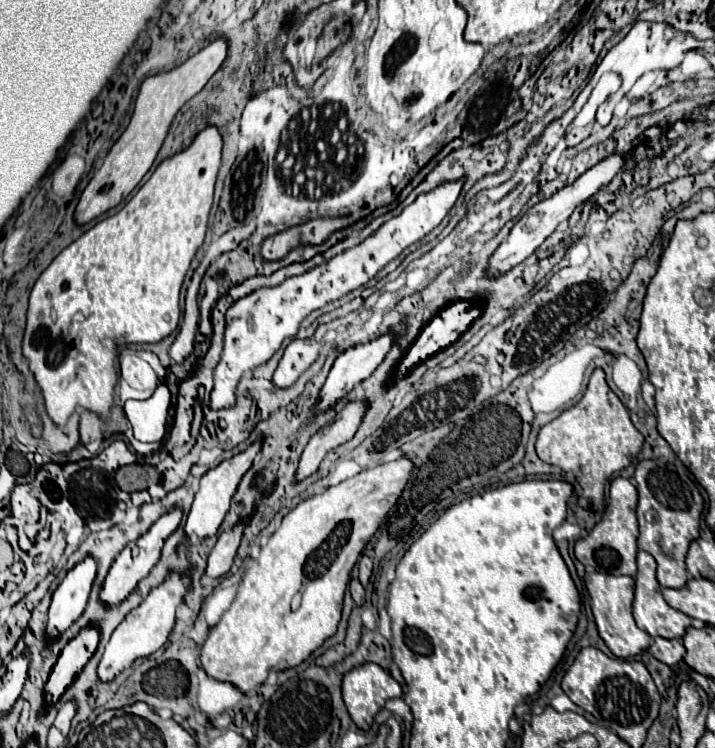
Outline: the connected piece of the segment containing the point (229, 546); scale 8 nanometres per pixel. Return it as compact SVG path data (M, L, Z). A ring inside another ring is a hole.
M236 524L234 528L224 530L218 536L218 540L216 540L216 544L214 544L214 548L212 548L210 556L208 556L204 576L208 576L208 578L220 578L220 576L224 576L230 570L232 560L236 556L236 550L240 546L242 528L244 528L244 524Z

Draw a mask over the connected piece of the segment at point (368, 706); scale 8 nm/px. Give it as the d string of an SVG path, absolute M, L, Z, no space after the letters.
M362 664L344 676L342 696L354 724L368 730L376 712L384 708L386 700L400 698L402 688L378 664Z

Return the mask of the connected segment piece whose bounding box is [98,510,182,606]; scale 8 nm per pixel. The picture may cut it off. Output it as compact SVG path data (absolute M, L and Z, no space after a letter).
M172 510L172 512L164 514L160 520L156 520L156 522L152 524L152 528L150 528L144 536L140 536L134 544L130 542L130 544L118 554L118 558L112 562L112 566L110 566L106 578L104 578L104 584L102 584L102 588L100 588L100 596L98 596L98 598L100 598L102 604L106 604L106 606L118 606L118 604L136 588L136 584L138 584L138 582L152 570L152 566L158 562L162 544L164 544L164 540L178 528L180 518L182 518L182 512L180 512L180 510Z

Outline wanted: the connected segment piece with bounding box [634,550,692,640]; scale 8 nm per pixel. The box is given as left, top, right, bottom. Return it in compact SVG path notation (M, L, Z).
M640 550L638 552L638 576L636 576L636 596L634 596L634 620L638 624L638 628L642 628L644 632L648 632L650 636L662 636L662 638L682 638L686 634L686 628L690 628L692 618L674 610L672 606L666 604L666 600L662 598L660 592L660 584L656 580L656 560Z

